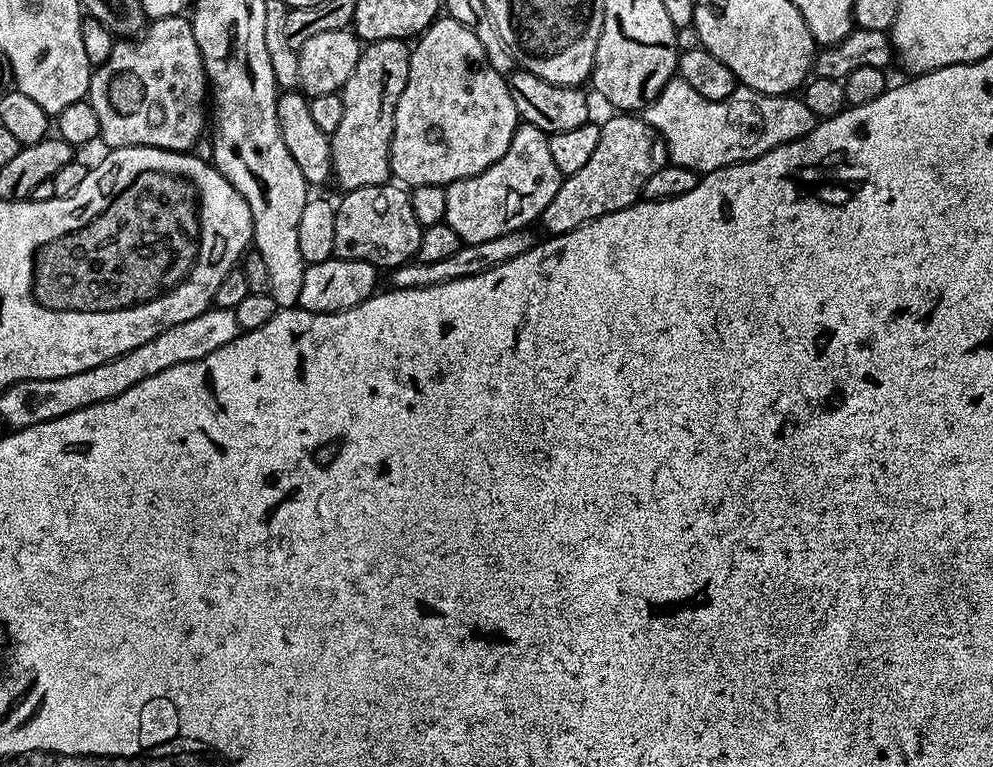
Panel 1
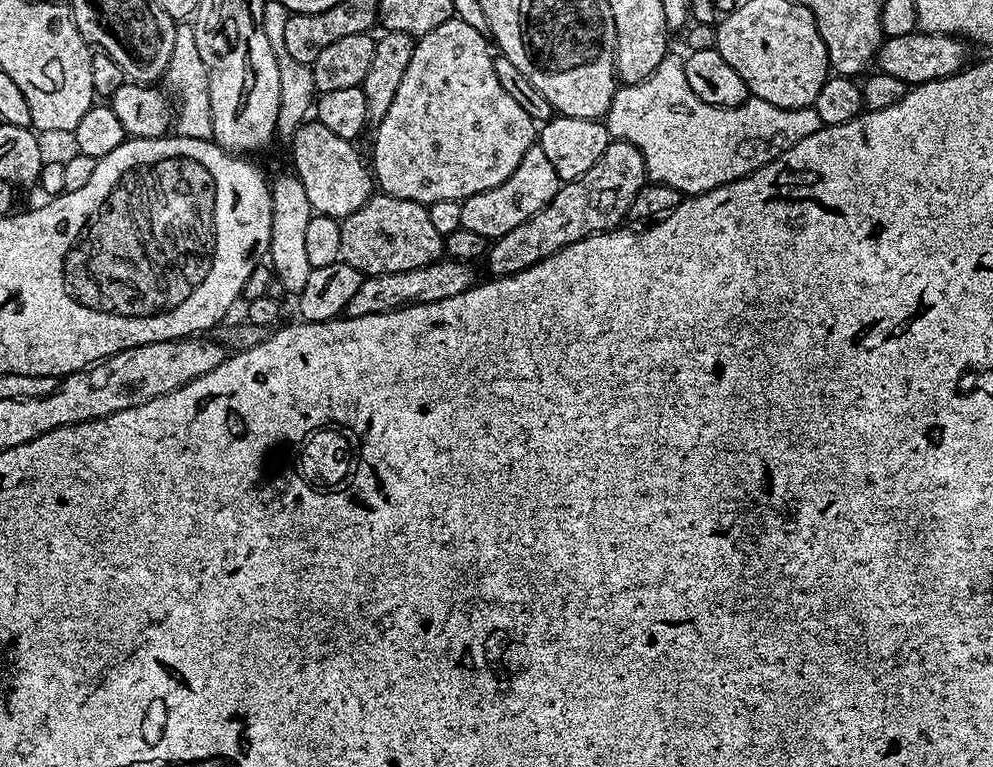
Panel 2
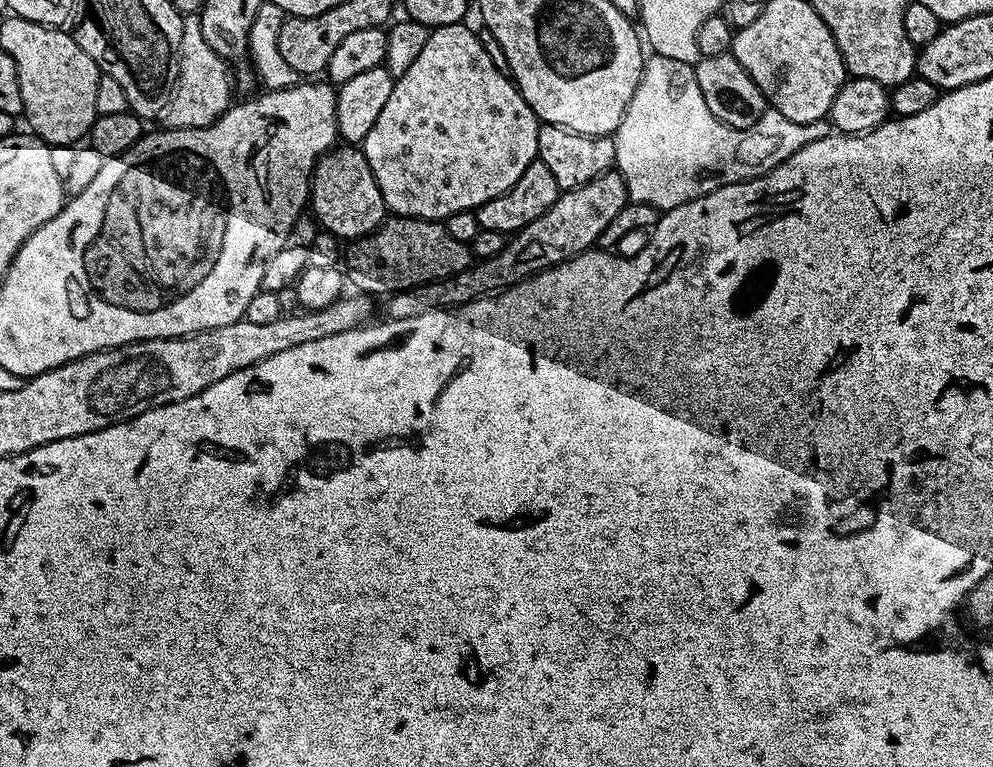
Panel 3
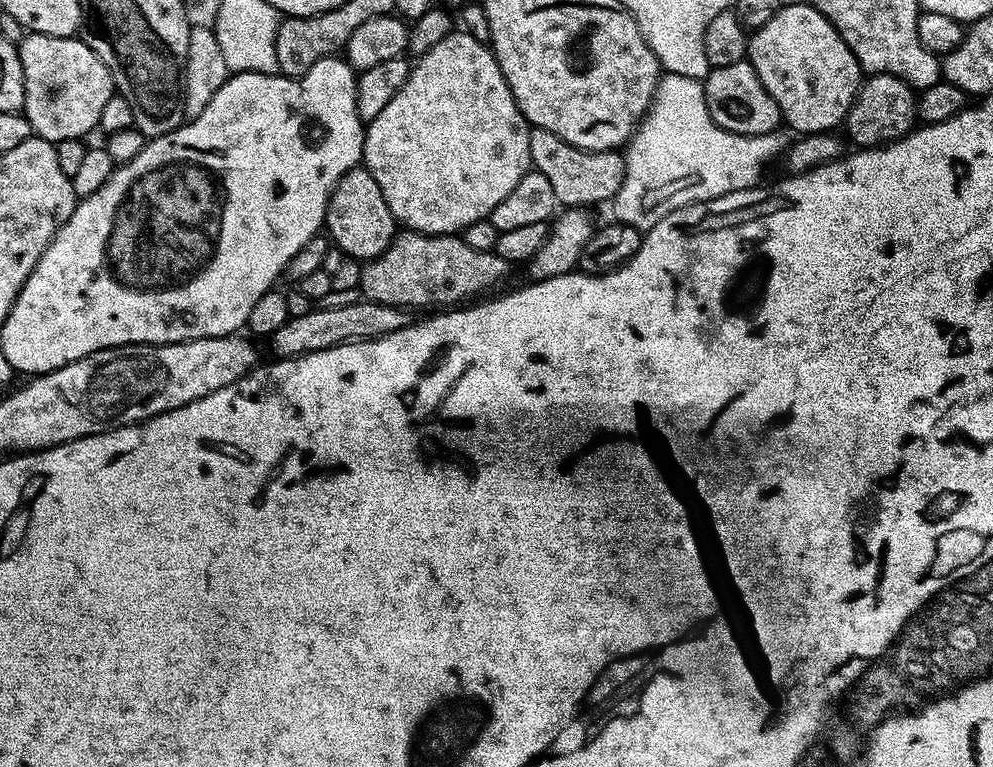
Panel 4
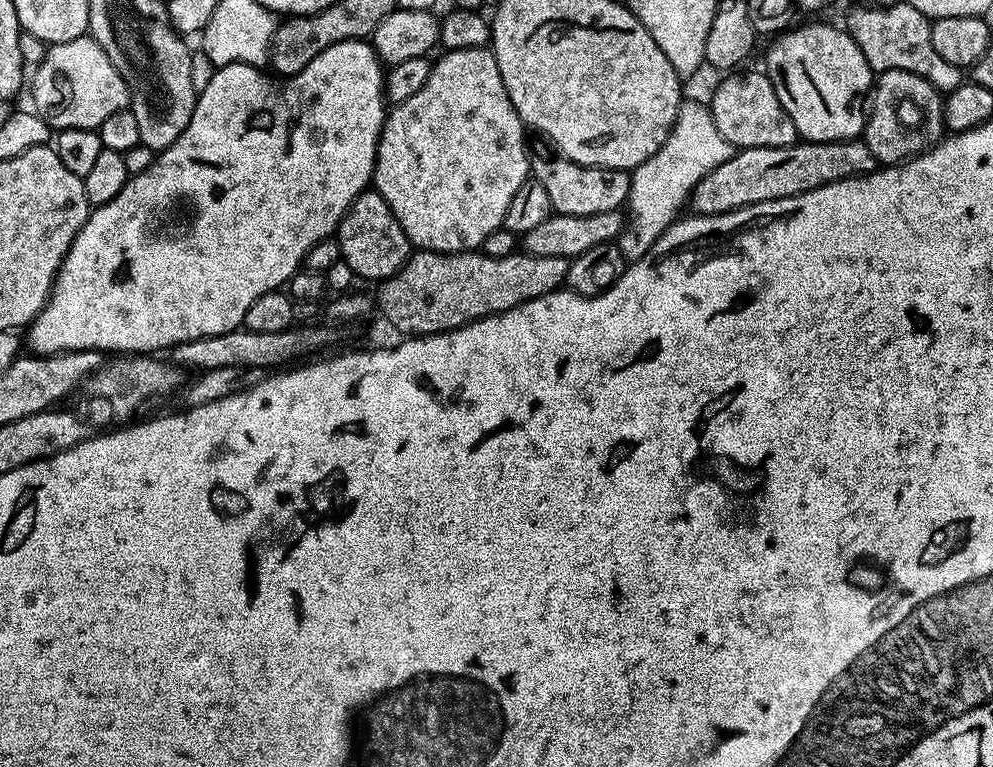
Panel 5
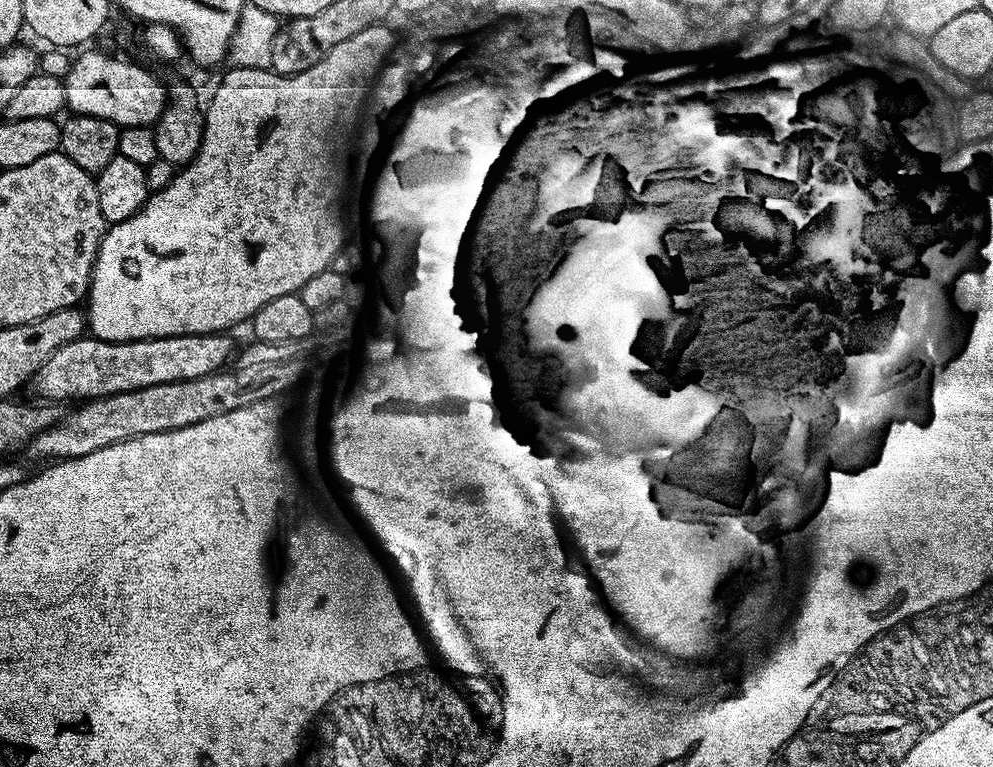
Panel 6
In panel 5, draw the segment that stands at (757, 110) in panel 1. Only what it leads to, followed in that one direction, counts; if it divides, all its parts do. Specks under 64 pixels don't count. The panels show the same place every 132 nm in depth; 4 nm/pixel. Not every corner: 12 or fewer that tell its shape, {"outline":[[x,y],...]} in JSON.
{"outline":[[685,103],[664,145],[631,169],[618,240],[638,261],[730,159],[705,105]]}

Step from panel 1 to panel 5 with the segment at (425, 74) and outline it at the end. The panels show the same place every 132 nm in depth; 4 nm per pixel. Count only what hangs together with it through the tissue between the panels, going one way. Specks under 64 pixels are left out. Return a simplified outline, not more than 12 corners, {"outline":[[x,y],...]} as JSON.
{"outline":[[487,47],[384,117],[375,191],[416,250],[470,252],[530,179]]}

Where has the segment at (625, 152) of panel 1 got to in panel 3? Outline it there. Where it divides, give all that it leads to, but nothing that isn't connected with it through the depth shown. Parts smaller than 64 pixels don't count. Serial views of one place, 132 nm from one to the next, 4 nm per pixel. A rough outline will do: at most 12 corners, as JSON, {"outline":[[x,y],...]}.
{"outline":[[619,170],[561,191],[494,258],[391,293],[390,320],[502,292],[589,251],[629,202]]}

